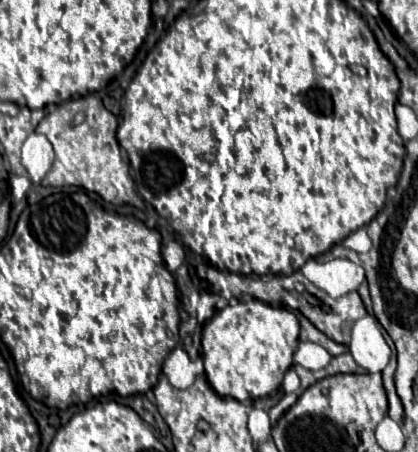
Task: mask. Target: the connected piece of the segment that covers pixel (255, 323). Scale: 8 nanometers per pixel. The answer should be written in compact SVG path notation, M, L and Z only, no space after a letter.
M260 300L230 302L224 310L216 312L204 324L204 330L202 330L204 368L206 368L206 378L210 386L220 396L232 396L240 402L274 394L280 388L286 370L292 366L292 354L298 346L298 332L300 332L300 322L286 308L272 308L270 304L260 302Z

